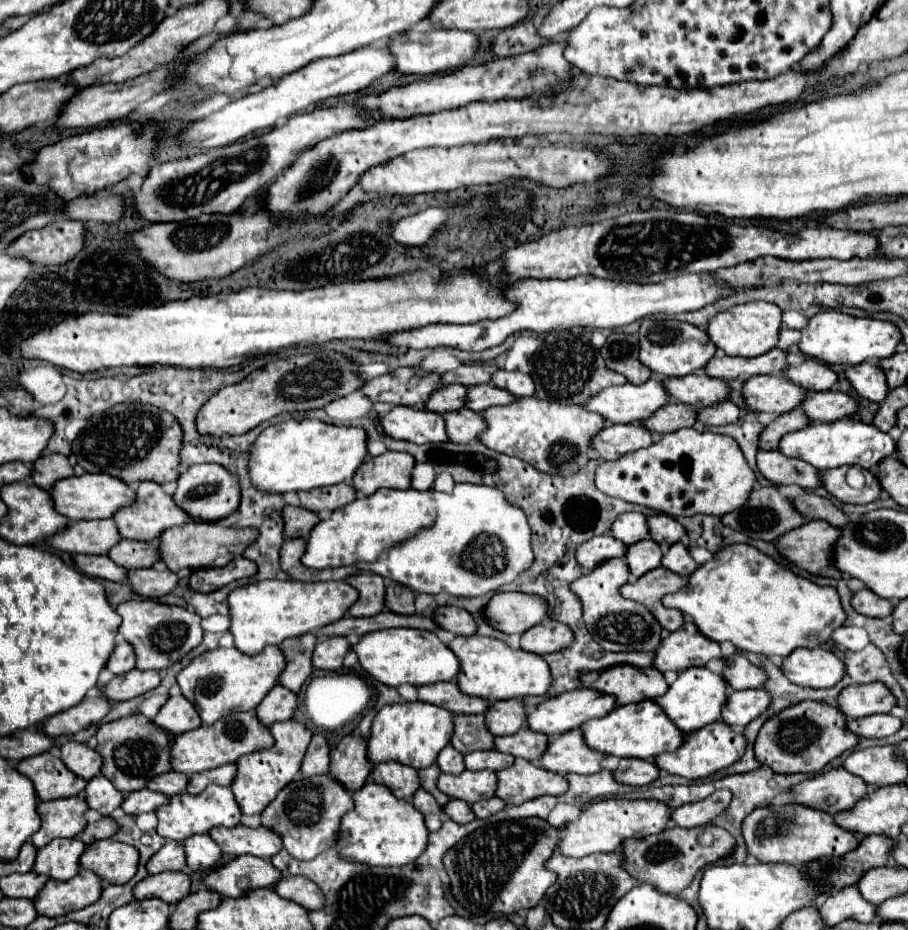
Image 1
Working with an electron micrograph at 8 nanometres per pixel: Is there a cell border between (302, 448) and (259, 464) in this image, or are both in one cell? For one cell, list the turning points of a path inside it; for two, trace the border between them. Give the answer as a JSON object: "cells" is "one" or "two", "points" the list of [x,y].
{"cells":"one","points":[[288,463],[267,462]]}

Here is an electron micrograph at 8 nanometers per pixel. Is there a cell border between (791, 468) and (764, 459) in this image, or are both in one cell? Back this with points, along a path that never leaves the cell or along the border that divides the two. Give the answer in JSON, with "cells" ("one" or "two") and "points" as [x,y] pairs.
{"cells":"one","points":[[786,463]]}

